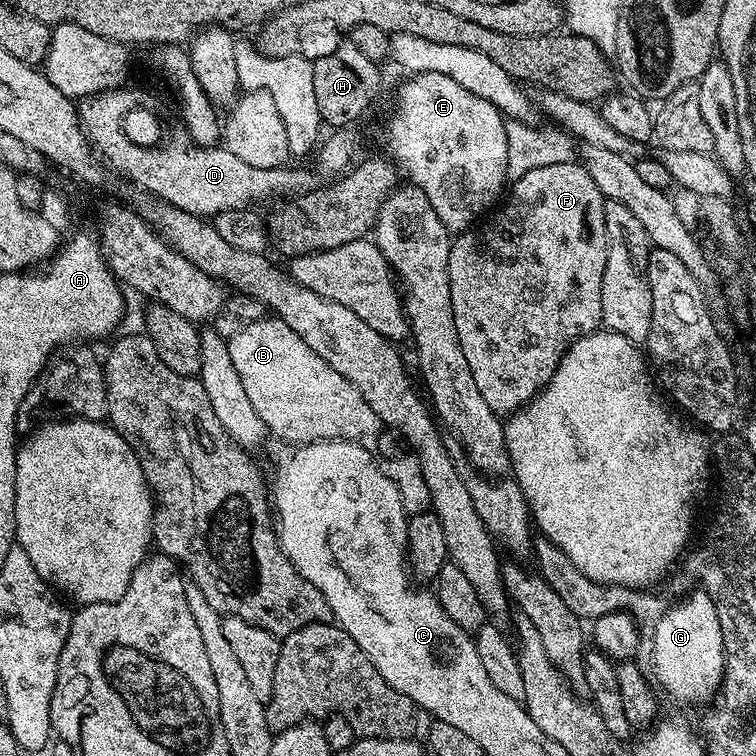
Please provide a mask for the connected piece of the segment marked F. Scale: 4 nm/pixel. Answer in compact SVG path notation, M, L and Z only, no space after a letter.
M583 163L538 166L538 170L530 170L530 174L511 181L507 196L499 205L499 208L501 207L500 213L493 218L492 225L481 223L475 231L461 232L452 240L450 262L448 263L450 302L454 306L454 326L458 330L458 342L462 342L462 354L466 358L466 363L470 365L470 370L474 374L474 383L477 384L479 392L482 393L482 398L486 398L486 406L490 406L490 410L494 410L498 414L511 414L517 412L519 408L523 408L530 400L530 394L534 394L532 390L540 382L538 378L551 376L548 370L556 368L554 360L561 360L568 347L579 336L588 336L601 327L602 274L606 270L605 199L598 190L594 178L584 169Z

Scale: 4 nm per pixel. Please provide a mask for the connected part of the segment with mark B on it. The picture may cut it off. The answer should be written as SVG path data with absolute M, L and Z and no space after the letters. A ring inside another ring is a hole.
M265 318L254 322L254 326L246 326L238 334L227 337L230 359L238 370L238 378L242 378L242 386L246 390L246 398L250 398L250 406L262 418L262 422L270 425L270 432L280 440L285 440L288 446L303 446L305 444L316 444L319 440L349 440L355 444L360 444L369 450L375 449L375 444L380 440L382 425L380 420L370 410L366 398L334 370L325 360L316 359L314 350L286 326L286 322L275 318ZM272 388L293 388L296 391L296 404L276 404L272 408Z

